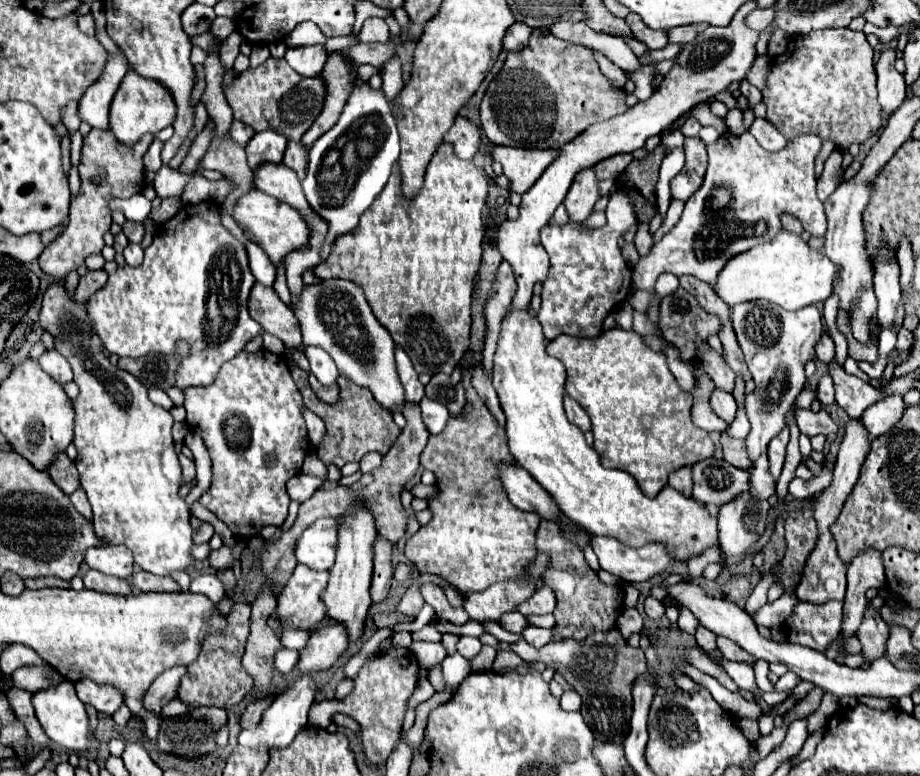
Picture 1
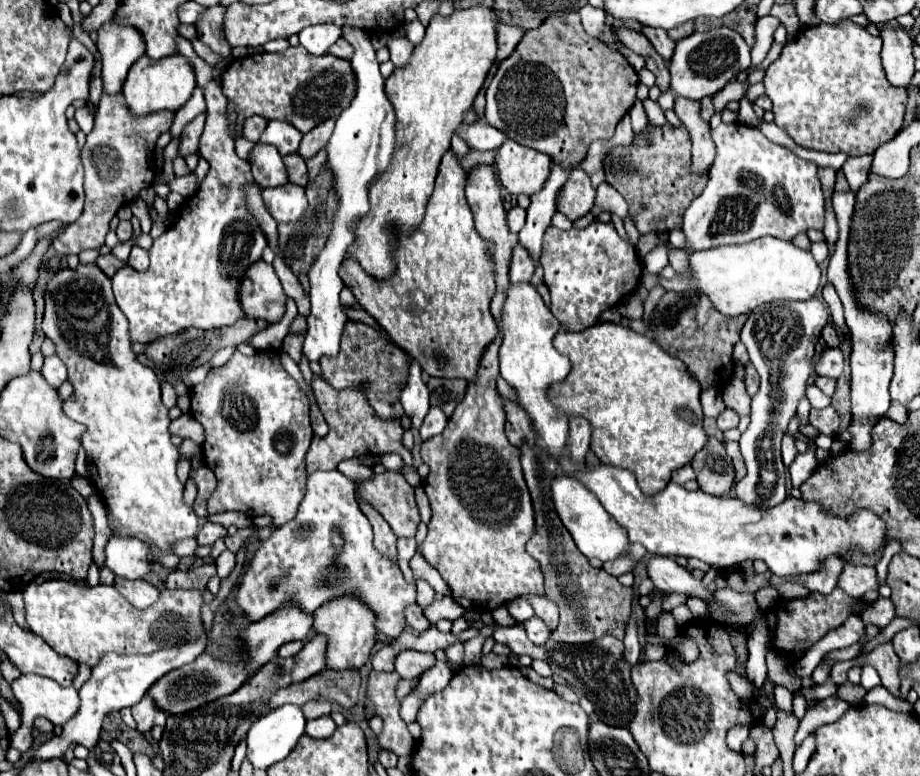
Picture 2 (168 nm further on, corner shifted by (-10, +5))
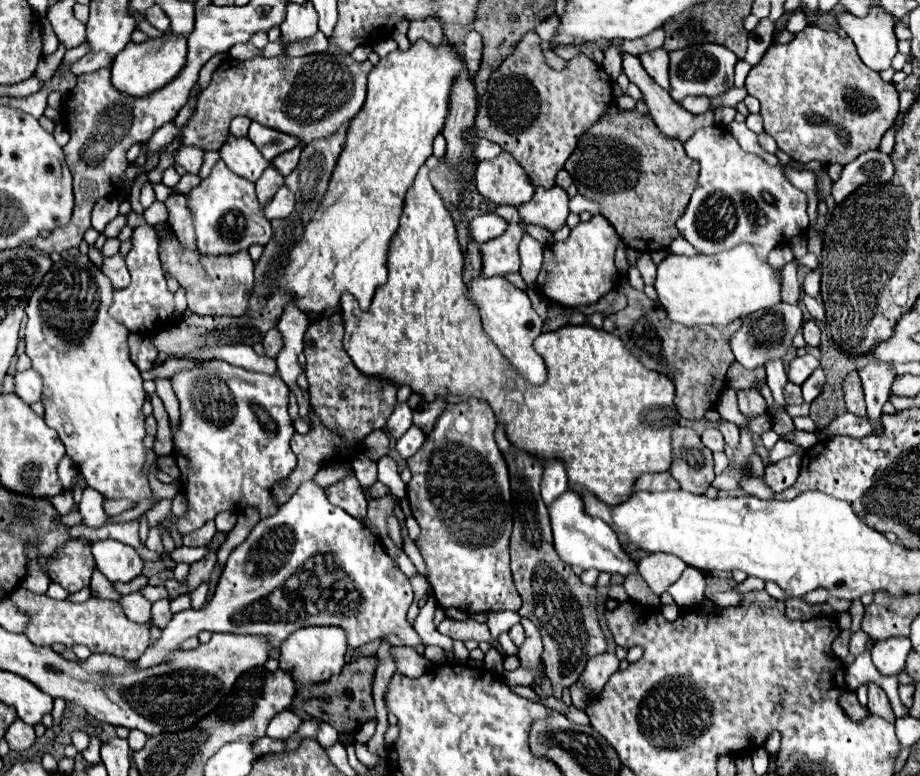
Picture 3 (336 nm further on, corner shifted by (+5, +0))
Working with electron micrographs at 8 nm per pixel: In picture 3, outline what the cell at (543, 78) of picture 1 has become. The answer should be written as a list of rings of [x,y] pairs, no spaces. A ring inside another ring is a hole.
[[[527,32],[513,52],[491,72],[487,90],[479,96],[475,132],[497,142],[527,170],[535,186],[551,188],[557,172],[577,148],[577,140],[605,114],[615,100],[611,76],[589,56],[577,54],[557,72],[547,66],[539,34]]]

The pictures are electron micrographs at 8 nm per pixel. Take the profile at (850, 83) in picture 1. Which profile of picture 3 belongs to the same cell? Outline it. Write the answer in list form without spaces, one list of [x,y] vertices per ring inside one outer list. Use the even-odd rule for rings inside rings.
[[[807,26],[795,34],[789,44],[777,44],[767,50],[763,60],[747,74],[745,88],[761,102],[763,128],[771,134],[785,154],[797,162],[817,160],[821,164],[849,164],[859,154],[877,148],[887,128],[893,126],[899,114],[899,94],[893,84],[883,82],[877,72],[865,68],[857,56],[857,46],[837,32],[825,32],[817,26]]]

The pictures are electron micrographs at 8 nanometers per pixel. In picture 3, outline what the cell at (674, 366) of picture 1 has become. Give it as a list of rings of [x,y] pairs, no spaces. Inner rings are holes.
[[[709,126],[697,130],[687,142],[685,150],[689,158],[699,160],[701,172],[697,180],[697,188],[691,196],[689,206],[677,220],[679,234],[701,254],[717,254],[723,250],[731,250],[737,244],[749,242],[757,248],[759,256],[767,256],[779,244],[789,242],[793,236],[803,234],[809,228],[807,216],[807,196],[797,190],[779,166],[769,166],[761,156],[745,152],[737,140],[731,136],[729,130],[723,126]]]

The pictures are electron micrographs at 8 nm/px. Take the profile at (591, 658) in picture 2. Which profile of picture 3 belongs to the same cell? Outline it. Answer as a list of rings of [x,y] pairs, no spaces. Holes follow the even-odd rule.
[[[469,616],[465,622],[453,620],[453,618],[445,618],[439,628],[441,634],[447,634],[453,640],[477,640],[477,642],[489,642],[491,646],[495,646],[495,640],[487,628],[487,624],[479,624],[473,616]]]

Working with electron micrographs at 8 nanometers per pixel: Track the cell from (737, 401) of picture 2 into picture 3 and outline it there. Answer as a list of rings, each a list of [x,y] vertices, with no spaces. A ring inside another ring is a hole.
[[[721,420],[719,422],[719,430],[723,432],[727,446],[729,448],[735,448],[737,442],[739,442],[739,426],[733,424],[733,422],[729,422],[729,420]]]

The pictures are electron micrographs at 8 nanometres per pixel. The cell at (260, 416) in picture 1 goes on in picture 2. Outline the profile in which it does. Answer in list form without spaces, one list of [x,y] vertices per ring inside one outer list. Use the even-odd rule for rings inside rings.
[[[236,351],[236,353],[230,357],[230,361],[228,361],[226,365],[222,365],[222,367],[218,367],[218,369],[212,369],[212,371],[208,373],[206,381],[194,385],[190,391],[192,391],[192,393],[190,393],[190,397],[192,397],[192,409],[190,409],[190,413],[192,413],[192,417],[204,427],[204,435],[206,435],[206,439],[204,439],[204,443],[202,443],[204,465],[210,467],[210,469],[214,471],[214,475],[216,475],[216,479],[218,479],[216,491],[212,493],[212,497],[210,497],[210,501],[208,501],[208,513],[224,513],[224,511],[248,513],[248,511],[252,511],[252,517],[270,515],[276,525],[288,523],[288,521],[296,515],[298,505],[300,505],[300,501],[302,501],[302,497],[304,497],[304,491],[306,491],[306,477],[308,477],[308,475],[306,475],[306,461],[304,461],[304,457],[306,457],[306,451],[308,451],[308,447],[310,447],[310,441],[312,441],[314,433],[312,433],[310,419],[308,419],[308,397],[306,397],[304,391],[300,393],[300,385],[298,385],[298,383],[284,371],[284,367],[280,365],[280,355],[278,355],[278,351],[260,351],[260,353],[252,355],[252,357],[246,357],[246,355],[242,355],[242,353]]]

